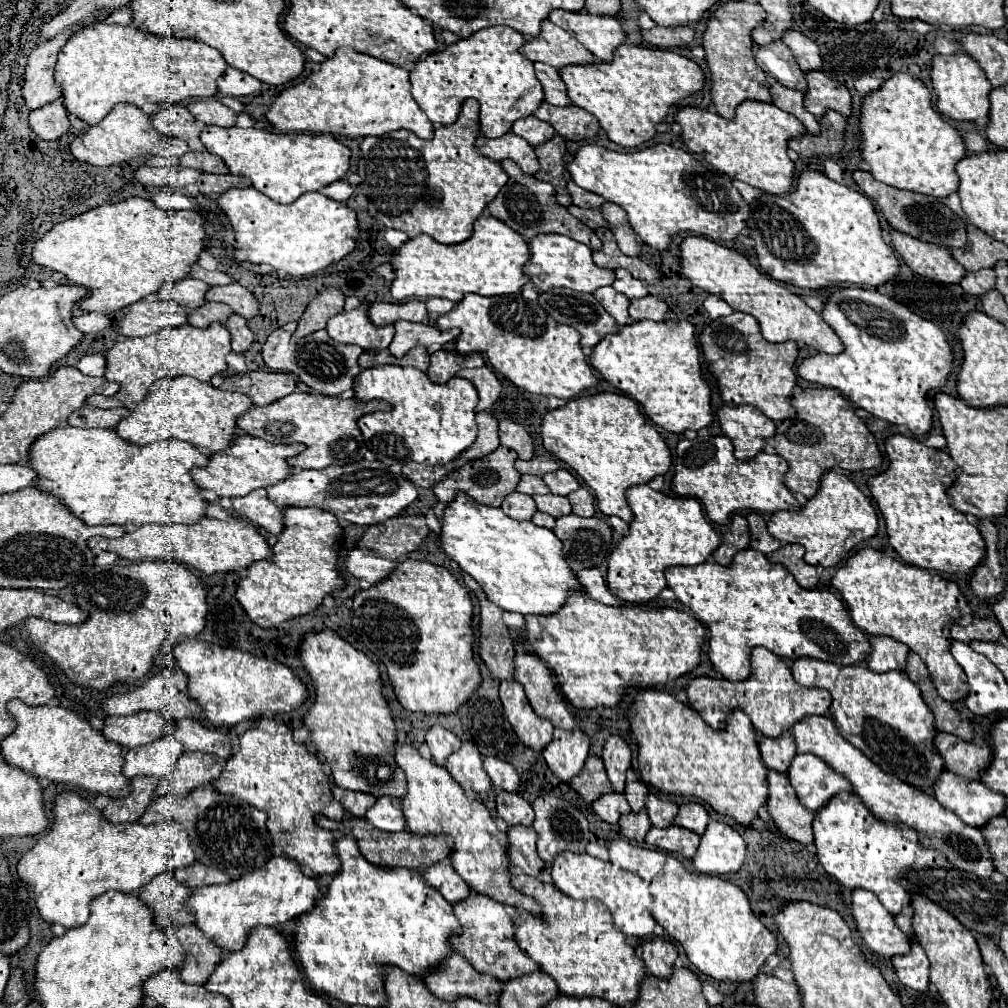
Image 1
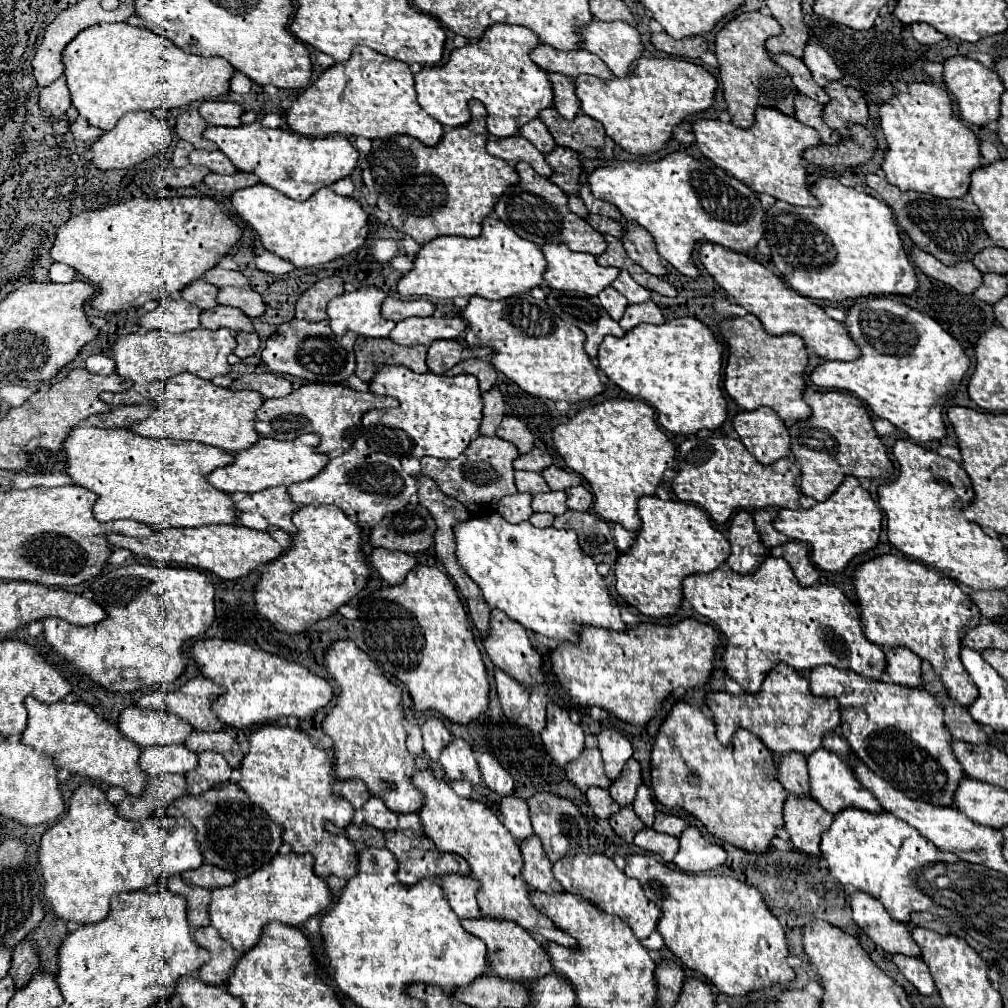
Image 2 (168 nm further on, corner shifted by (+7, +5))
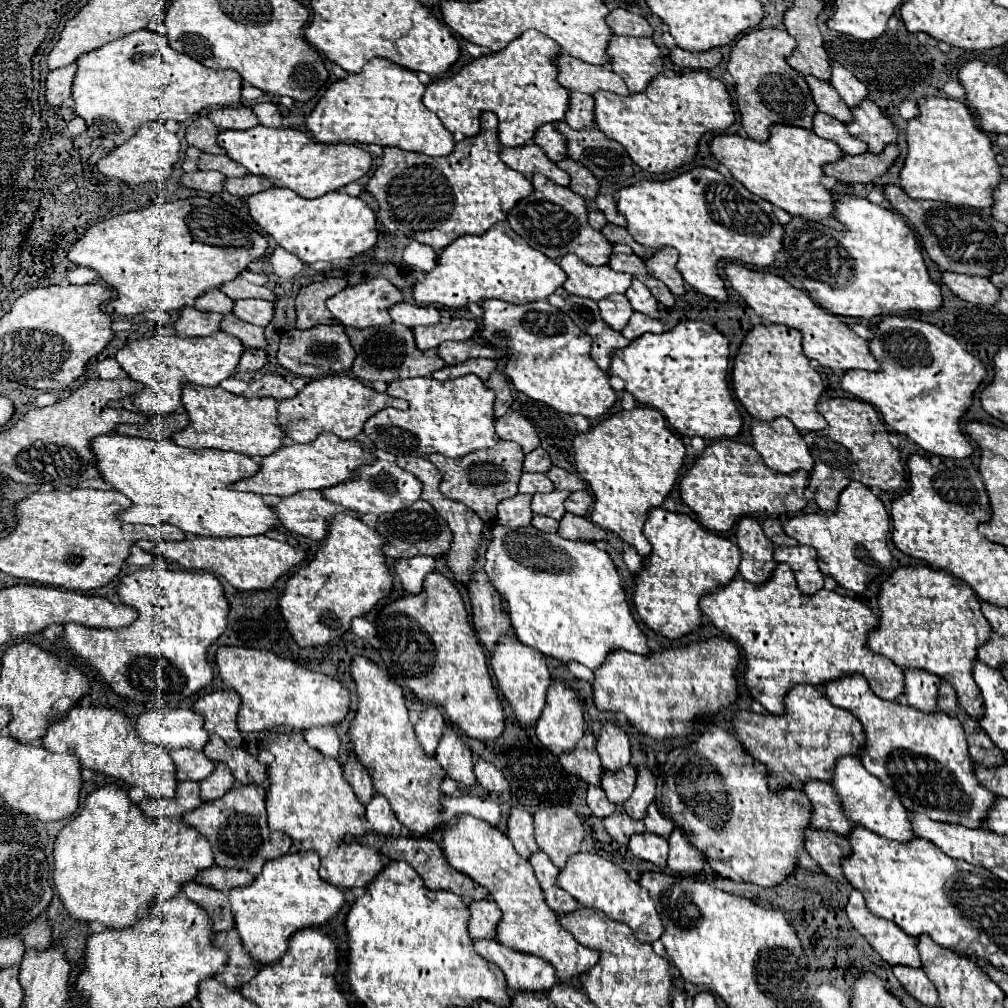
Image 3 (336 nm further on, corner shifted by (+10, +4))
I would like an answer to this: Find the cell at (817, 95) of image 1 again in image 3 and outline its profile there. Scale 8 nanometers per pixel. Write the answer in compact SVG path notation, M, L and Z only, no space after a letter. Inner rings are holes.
M862 100L860 106L850 110L852 110L852 122L848 122L846 128L852 136L868 144L868 152L876 154L882 150L882 146L896 142L898 136L896 128L872 100Z

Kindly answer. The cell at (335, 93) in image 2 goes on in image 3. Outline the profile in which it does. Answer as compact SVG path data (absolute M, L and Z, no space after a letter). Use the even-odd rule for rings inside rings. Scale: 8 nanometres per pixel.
M372 58L364 64L362 72L348 74L324 90L324 96L306 116L306 128L316 140L326 144L372 142L428 156L448 156L454 148L454 138L422 104L424 88L426 86L416 78L416 72L384 58Z

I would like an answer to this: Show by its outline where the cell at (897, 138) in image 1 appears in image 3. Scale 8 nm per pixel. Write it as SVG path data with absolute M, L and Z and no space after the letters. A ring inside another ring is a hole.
M928 96L918 104L918 112L920 116L908 120L908 156L900 170L902 190L910 198L990 208L992 188L1002 180L990 136L974 124L970 110L960 100Z

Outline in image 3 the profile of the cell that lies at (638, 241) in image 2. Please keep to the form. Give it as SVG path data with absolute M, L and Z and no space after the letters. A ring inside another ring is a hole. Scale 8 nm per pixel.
M662 246L650 258L644 258L644 264L646 264L648 272L654 278L658 278L660 282L664 282L674 296L682 296L686 290L684 290L684 280L680 278L678 270L676 270L676 258L678 258L678 254L674 248Z

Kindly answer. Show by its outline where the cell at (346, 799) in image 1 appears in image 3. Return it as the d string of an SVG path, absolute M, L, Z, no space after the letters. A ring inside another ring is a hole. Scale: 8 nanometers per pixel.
M354 762L354 764L350 764L348 766L350 768L350 772L348 772L348 784L352 786L352 790L354 790L354 794L356 794L356 798L360 800L360 802L364 802L364 806L370 802L370 798L374 796L374 788L372 788L372 782L370 782L370 778L368 778L368 774L366 774L366 770L358 764L358 762Z

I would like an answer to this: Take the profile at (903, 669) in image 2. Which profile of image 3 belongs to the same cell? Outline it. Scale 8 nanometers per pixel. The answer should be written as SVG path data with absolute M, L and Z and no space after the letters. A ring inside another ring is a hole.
M906 668L904 670L904 702L926 710L936 712L936 690L938 690L940 678L920 670L920 668Z

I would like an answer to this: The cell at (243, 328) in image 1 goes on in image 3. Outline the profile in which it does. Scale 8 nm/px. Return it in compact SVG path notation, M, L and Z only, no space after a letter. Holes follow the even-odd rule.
M244 350L244 354L240 356L240 370L248 372L248 370L258 370L266 364L266 352L264 350Z

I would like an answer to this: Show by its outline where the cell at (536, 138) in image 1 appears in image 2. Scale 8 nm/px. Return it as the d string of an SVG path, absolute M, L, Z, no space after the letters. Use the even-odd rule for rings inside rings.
M533 119L519 129L519 135L529 139L541 153L551 153L555 149L555 141L541 119Z

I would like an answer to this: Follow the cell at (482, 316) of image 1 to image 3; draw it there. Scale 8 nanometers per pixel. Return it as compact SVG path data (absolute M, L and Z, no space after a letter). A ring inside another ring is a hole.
M484 300L482 302L482 330L480 338L490 346L508 352L508 362L504 366L504 374L512 380L512 384L524 392L528 398L544 402L558 412L564 414L582 414L586 418L600 418L606 410L616 402L616 392L608 384L608 374L602 372L596 362L590 358L590 338L580 332L578 326L558 308L548 302L528 302L528 304L510 304L504 300Z

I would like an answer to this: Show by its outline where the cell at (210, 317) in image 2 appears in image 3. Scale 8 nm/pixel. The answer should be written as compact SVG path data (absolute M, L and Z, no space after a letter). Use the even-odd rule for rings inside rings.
M232 312L224 314L222 322L220 322L220 330L236 336L246 348L266 348L266 340L264 340L264 328L248 324L240 318L236 318Z

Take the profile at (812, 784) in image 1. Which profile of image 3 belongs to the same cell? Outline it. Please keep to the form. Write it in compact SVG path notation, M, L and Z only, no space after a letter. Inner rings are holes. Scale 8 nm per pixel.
M840 756L836 760L832 778L830 778L830 786L838 794L840 806L844 810L846 818L852 820L854 824L860 824L860 826L864 826L880 836L886 836L890 840L904 842L908 838L914 838L912 826L908 826L906 808L902 806L900 798L892 790L888 790L880 780L876 780L870 772L866 772L858 756Z

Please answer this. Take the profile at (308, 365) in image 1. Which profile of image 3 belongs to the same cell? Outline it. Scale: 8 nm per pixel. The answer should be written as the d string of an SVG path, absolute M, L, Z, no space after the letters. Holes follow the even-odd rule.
M342 324L314 326L310 330L288 330L280 336L280 346L276 352L276 360L282 368L304 378L324 378L324 376L344 374L352 368L354 358L356 352Z

